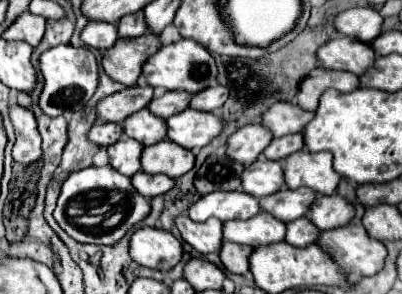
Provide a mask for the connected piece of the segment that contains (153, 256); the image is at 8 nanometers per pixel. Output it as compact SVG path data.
M141 227L131 237L129 253L139 265L165 271L173 269L181 261L183 245L173 233L165 229Z

